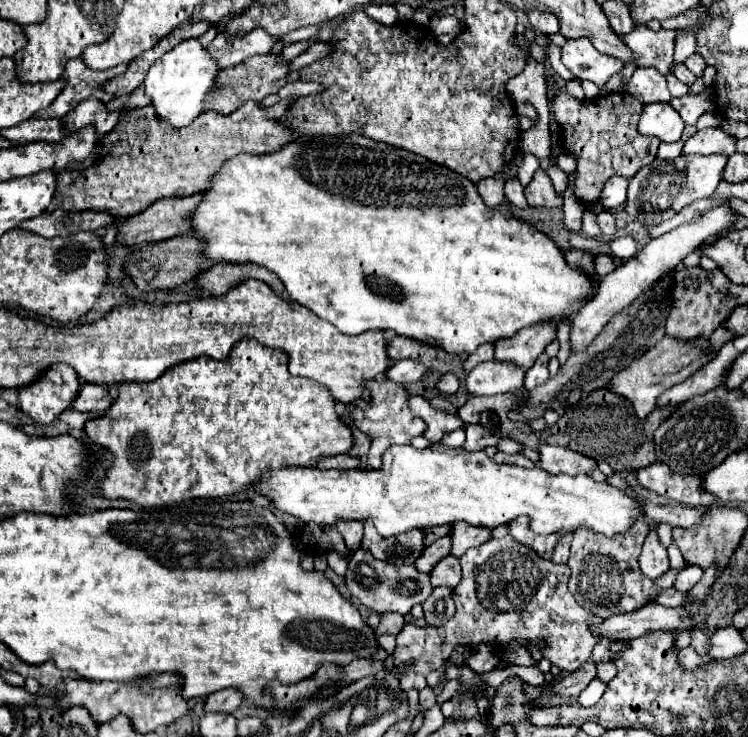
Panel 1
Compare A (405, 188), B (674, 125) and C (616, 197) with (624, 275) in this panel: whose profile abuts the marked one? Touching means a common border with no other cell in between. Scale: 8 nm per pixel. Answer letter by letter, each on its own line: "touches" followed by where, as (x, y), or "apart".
A: touches (590, 298)
B: apart
C: apart

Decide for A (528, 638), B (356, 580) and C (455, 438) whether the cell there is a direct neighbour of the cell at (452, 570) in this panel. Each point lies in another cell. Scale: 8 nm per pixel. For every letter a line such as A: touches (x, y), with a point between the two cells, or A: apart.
A: touches (460, 573)
B: touches (429, 580)
C: apart

